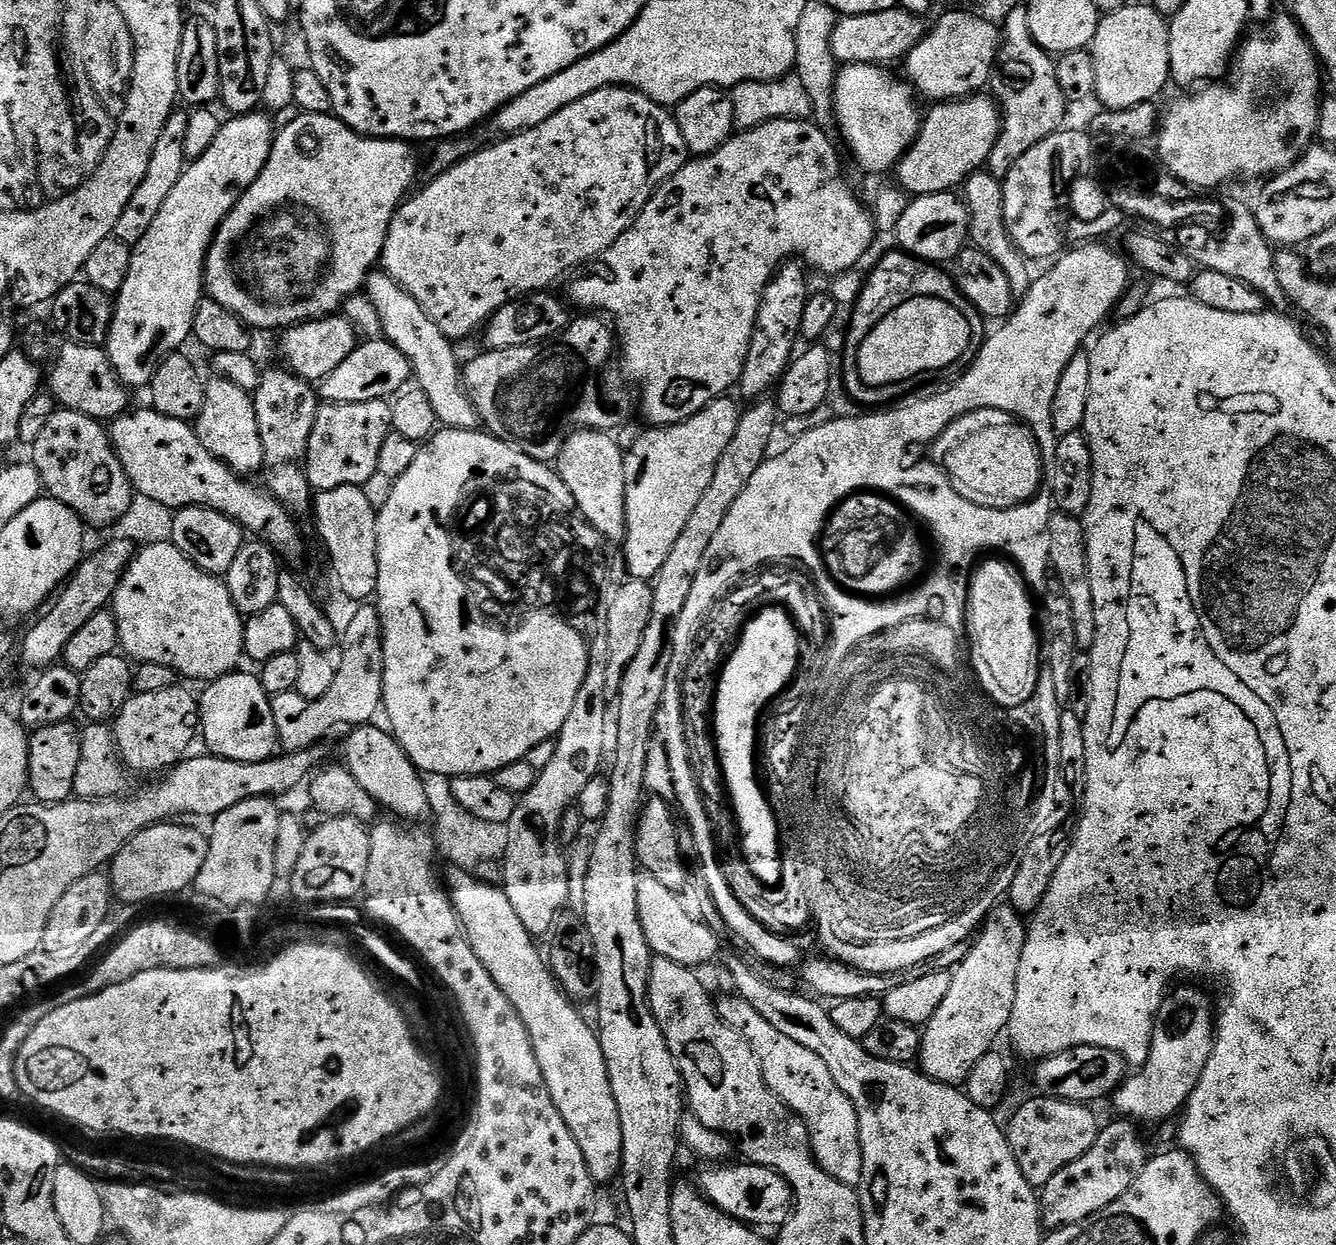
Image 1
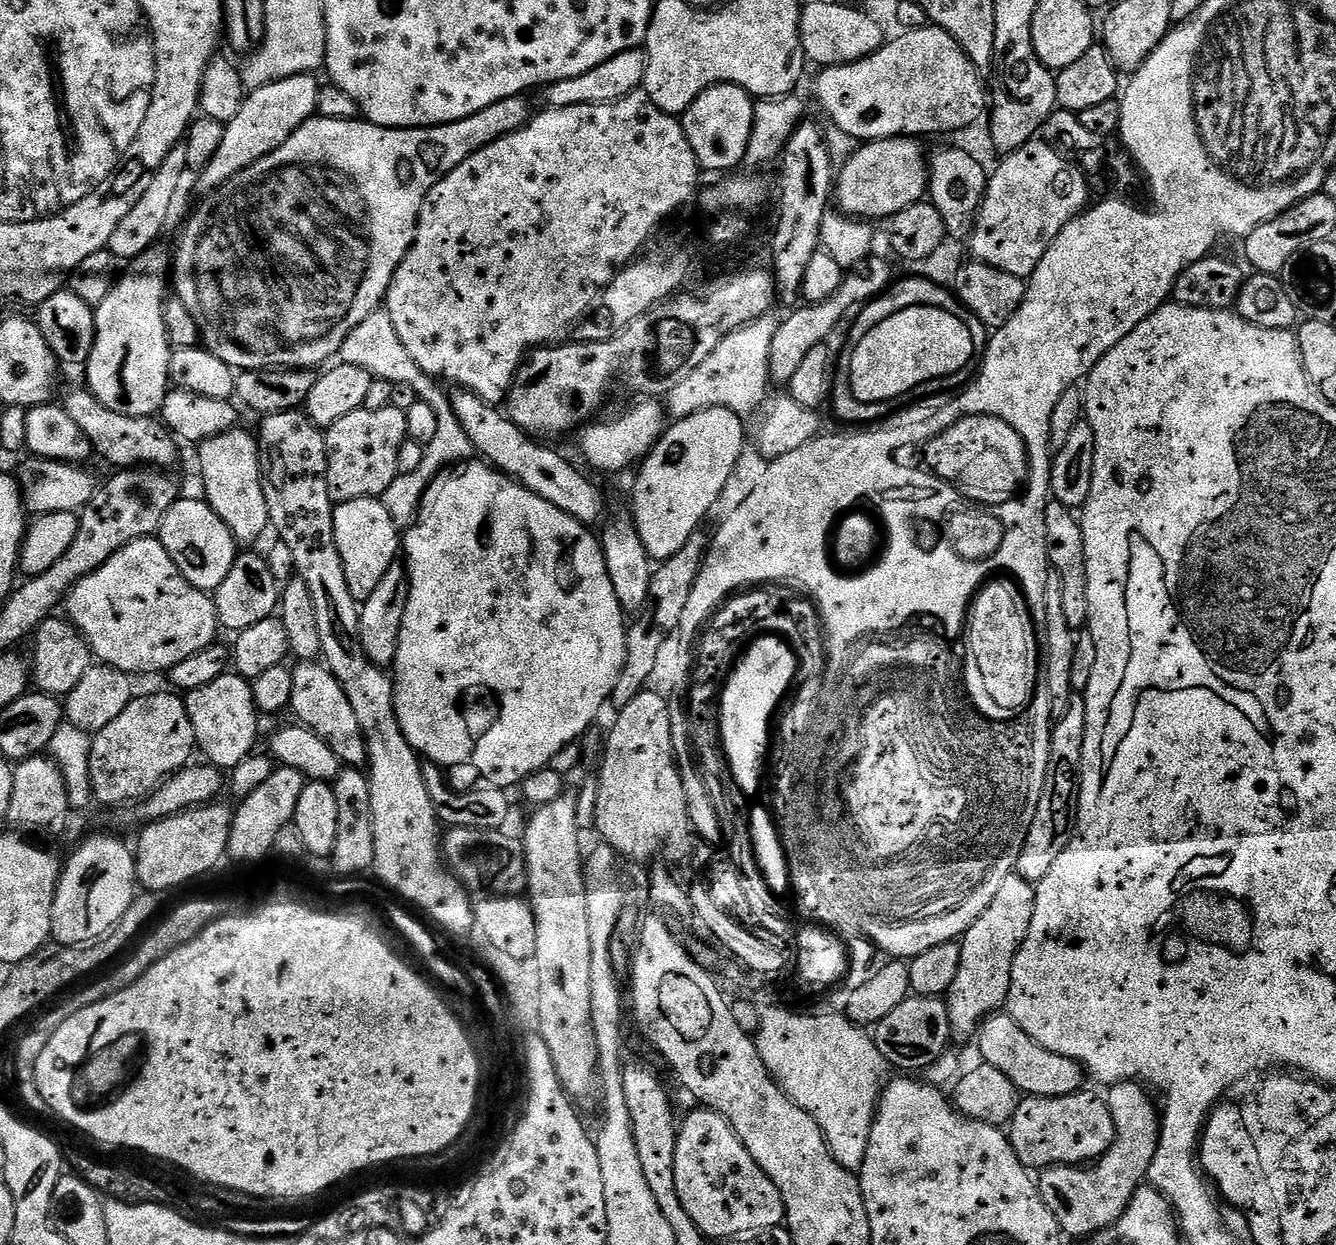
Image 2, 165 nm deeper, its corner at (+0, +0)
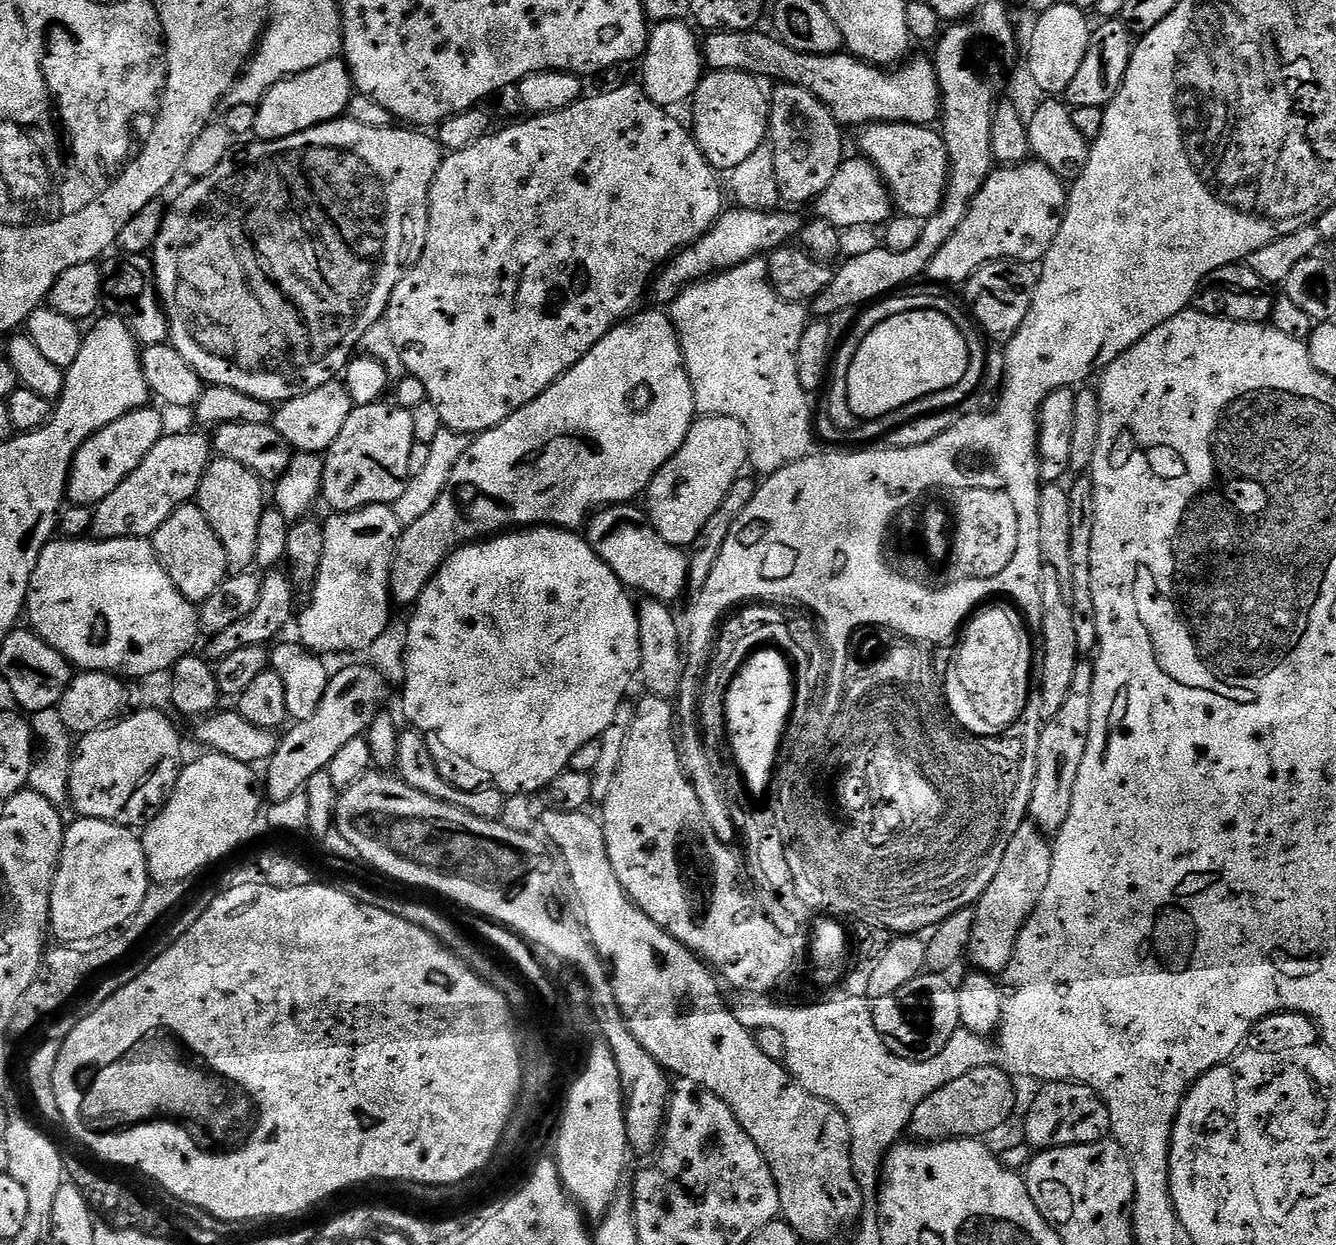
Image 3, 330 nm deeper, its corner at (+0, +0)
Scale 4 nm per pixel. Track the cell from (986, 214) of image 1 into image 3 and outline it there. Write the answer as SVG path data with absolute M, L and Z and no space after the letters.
M887 122L865 124L861 132L859 155L876 167L895 211L921 222L935 216L948 190L948 151L943 135L932 126Z

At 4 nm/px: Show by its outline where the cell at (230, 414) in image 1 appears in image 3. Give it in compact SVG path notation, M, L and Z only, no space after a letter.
M213 458L207 461L204 477L195 499L206 514L218 542L226 550L229 573L247 572L256 563L254 550L258 547L258 521L262 518L266 501L265 485L242 462L230 462L230 458Z

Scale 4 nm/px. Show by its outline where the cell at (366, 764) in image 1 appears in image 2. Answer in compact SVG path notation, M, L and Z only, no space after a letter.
M300 662L292 668L294 694L290 712L297 716L299 723L309 728L334 754L338 754L341 765L363 769L368 759L368 748L364 744L364 732L358 724L358 714L346 698L346 690L334 678L334 674L320 662Z

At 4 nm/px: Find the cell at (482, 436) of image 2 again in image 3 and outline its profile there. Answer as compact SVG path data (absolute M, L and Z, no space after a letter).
M632 502L609 504L592 512L586 524L588 545L614 570L625 588L633 593L641 592L644 598L673 602L688 588L689 553L659 536L647 515L636 506Z

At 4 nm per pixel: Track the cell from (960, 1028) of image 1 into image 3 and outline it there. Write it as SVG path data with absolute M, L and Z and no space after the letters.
M1025 822L1022 826L1014 828L1014 838L1010 838L1010 846L1006 846L1006 854L998 857L994 864L994 871L991 873L992 881L985 886L984 892L979 893L978 899L974 905L976 909L976 917L974 918L974 934L970 934L970 946L968 947L968 954L966 957L967 963L972 963L971 967L977 972L987 972L989 974L1003 974L1008 969L1010 958L1014 954L1014 946L1018 942L1020 932L1024 929L1024 923L1027 922L1034 914L1034 910L1038 906L1038 902L1042 898L1042 890L1046 890L1046 882L1050 882L1050 862L1052 861L1052 844L1049 837L1038 827L1037 824Z

